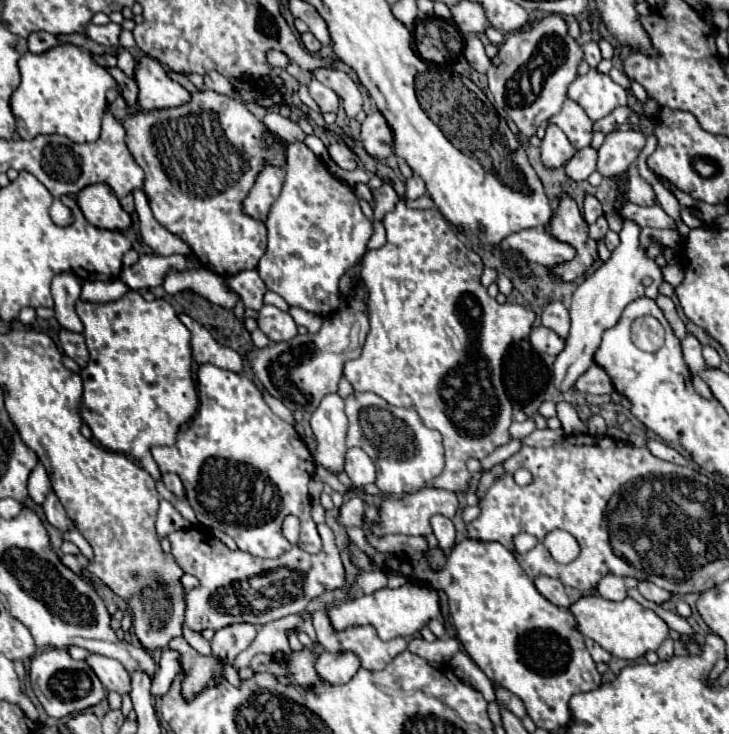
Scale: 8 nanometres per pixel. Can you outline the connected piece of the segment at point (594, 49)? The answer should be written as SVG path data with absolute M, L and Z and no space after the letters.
M588 42L588 44L584 44L584 60L592 66L592 68L596 68L598 66L598 62L602 60L602 56L600 56L600 48L598 48L598 42Z

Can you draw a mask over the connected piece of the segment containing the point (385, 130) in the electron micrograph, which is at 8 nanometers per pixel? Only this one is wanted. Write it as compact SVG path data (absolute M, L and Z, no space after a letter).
M376 110L362 122L362 146L378 160L388 158L394 152L394 134L386 118Z

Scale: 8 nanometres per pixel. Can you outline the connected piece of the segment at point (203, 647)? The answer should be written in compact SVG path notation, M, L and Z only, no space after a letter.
M184 626L184 638L190 642L190 646L192 646L194 650L198 650L200 654L208 654L208 650L210 650L210 642L208 642L204 636L200 636L200 634L192 634L192 630L188 630L188 626Z

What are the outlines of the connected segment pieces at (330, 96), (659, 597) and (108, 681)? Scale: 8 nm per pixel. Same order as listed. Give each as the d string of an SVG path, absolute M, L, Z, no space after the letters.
M318 80L310 82L310 96L312 96L312 100L318 104L318 108L322 112L336 112L338 106L340 106L338 96Z
M646 580L638 584L638 590L640 590L640 594L644 598L648 598L648 600L652 600L656 604L664 604L664 602L668 602L672 598L672 594L668 590L664 590L664 588L660 588L660 586L652 584L652 582L646 582Z
M88 654L86 664L94 670L106 690L116 690L120 694L130 692L130 676L118 660L100 654Z

